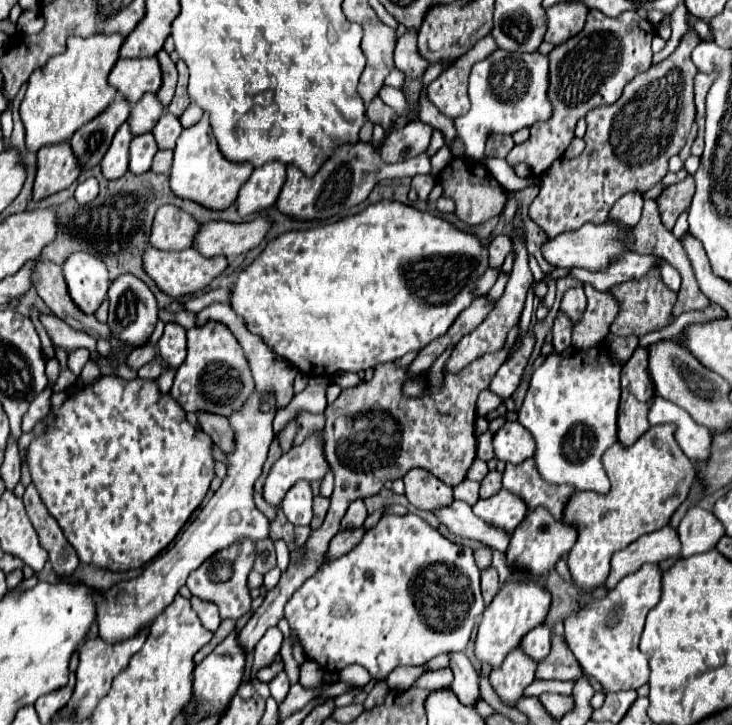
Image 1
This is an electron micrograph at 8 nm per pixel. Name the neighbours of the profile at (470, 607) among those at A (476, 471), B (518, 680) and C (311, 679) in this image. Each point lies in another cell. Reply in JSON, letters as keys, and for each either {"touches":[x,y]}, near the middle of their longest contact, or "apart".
{"A":"apart","B":"apart","C":{"touches":[317,664]}}

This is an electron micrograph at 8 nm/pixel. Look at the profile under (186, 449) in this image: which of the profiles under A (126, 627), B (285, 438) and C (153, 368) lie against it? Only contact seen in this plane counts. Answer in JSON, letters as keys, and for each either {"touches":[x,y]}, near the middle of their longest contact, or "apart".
{"A":{"touches":[167,547]},"B":"apart","C":{"touches":[145,378]}}

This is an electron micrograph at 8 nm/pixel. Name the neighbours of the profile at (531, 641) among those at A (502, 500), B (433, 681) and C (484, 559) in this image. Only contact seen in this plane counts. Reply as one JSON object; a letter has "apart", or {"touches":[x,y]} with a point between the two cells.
{"A":"apart","B":"apart","C":"apart"}

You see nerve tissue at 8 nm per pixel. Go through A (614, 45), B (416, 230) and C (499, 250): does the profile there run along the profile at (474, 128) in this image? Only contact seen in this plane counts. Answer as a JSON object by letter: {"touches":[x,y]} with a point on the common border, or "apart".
{"A":{"touches":[546,97]},"B":"apart","C":"apart"}

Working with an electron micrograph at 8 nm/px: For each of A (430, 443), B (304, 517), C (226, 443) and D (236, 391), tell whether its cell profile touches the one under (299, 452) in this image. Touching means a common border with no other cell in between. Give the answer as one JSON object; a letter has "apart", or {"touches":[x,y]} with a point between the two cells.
{"A":{"touches":[324,452]},"B":{"touches":[291,487]},"C":"apart","D":"apart"}

